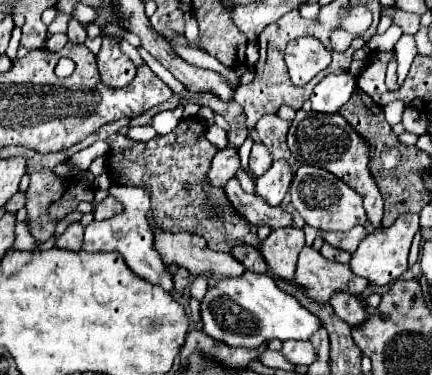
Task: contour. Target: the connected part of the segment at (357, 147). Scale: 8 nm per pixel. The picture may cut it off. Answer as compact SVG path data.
M297 110L287 134L287 146L299 164L311 164L335 174L339 180L349 184L361 198L367 212L367 220L373 228L381 228L383 198L369 174L369 144L343 120L339 114L317 114L313 110Z

